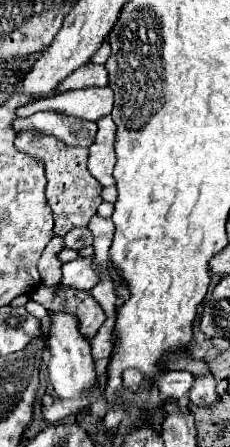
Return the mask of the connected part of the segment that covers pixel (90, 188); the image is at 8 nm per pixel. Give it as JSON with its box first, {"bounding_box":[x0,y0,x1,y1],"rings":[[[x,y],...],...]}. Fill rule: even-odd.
{"bounding_box":[16,131,102,237],"rings":[[[22,131],[16,137],[16,147],[24,151],[26,155],[32,155],[34,159],[42,161],[46,169],[46,199],[48,205],[54,211],[54,235],[64,237],[68,231],[82,227],[86,229],[90,219],[96,215],[98,205],[102,203],[102,185],[88,173],[86,169],[86,155],[88,149],[72,149],[64,145],[62,141],[56,141],[54,137],[46,135],[34,135],[32,131]],[[34,141],[34,145],[32,145]]]}

